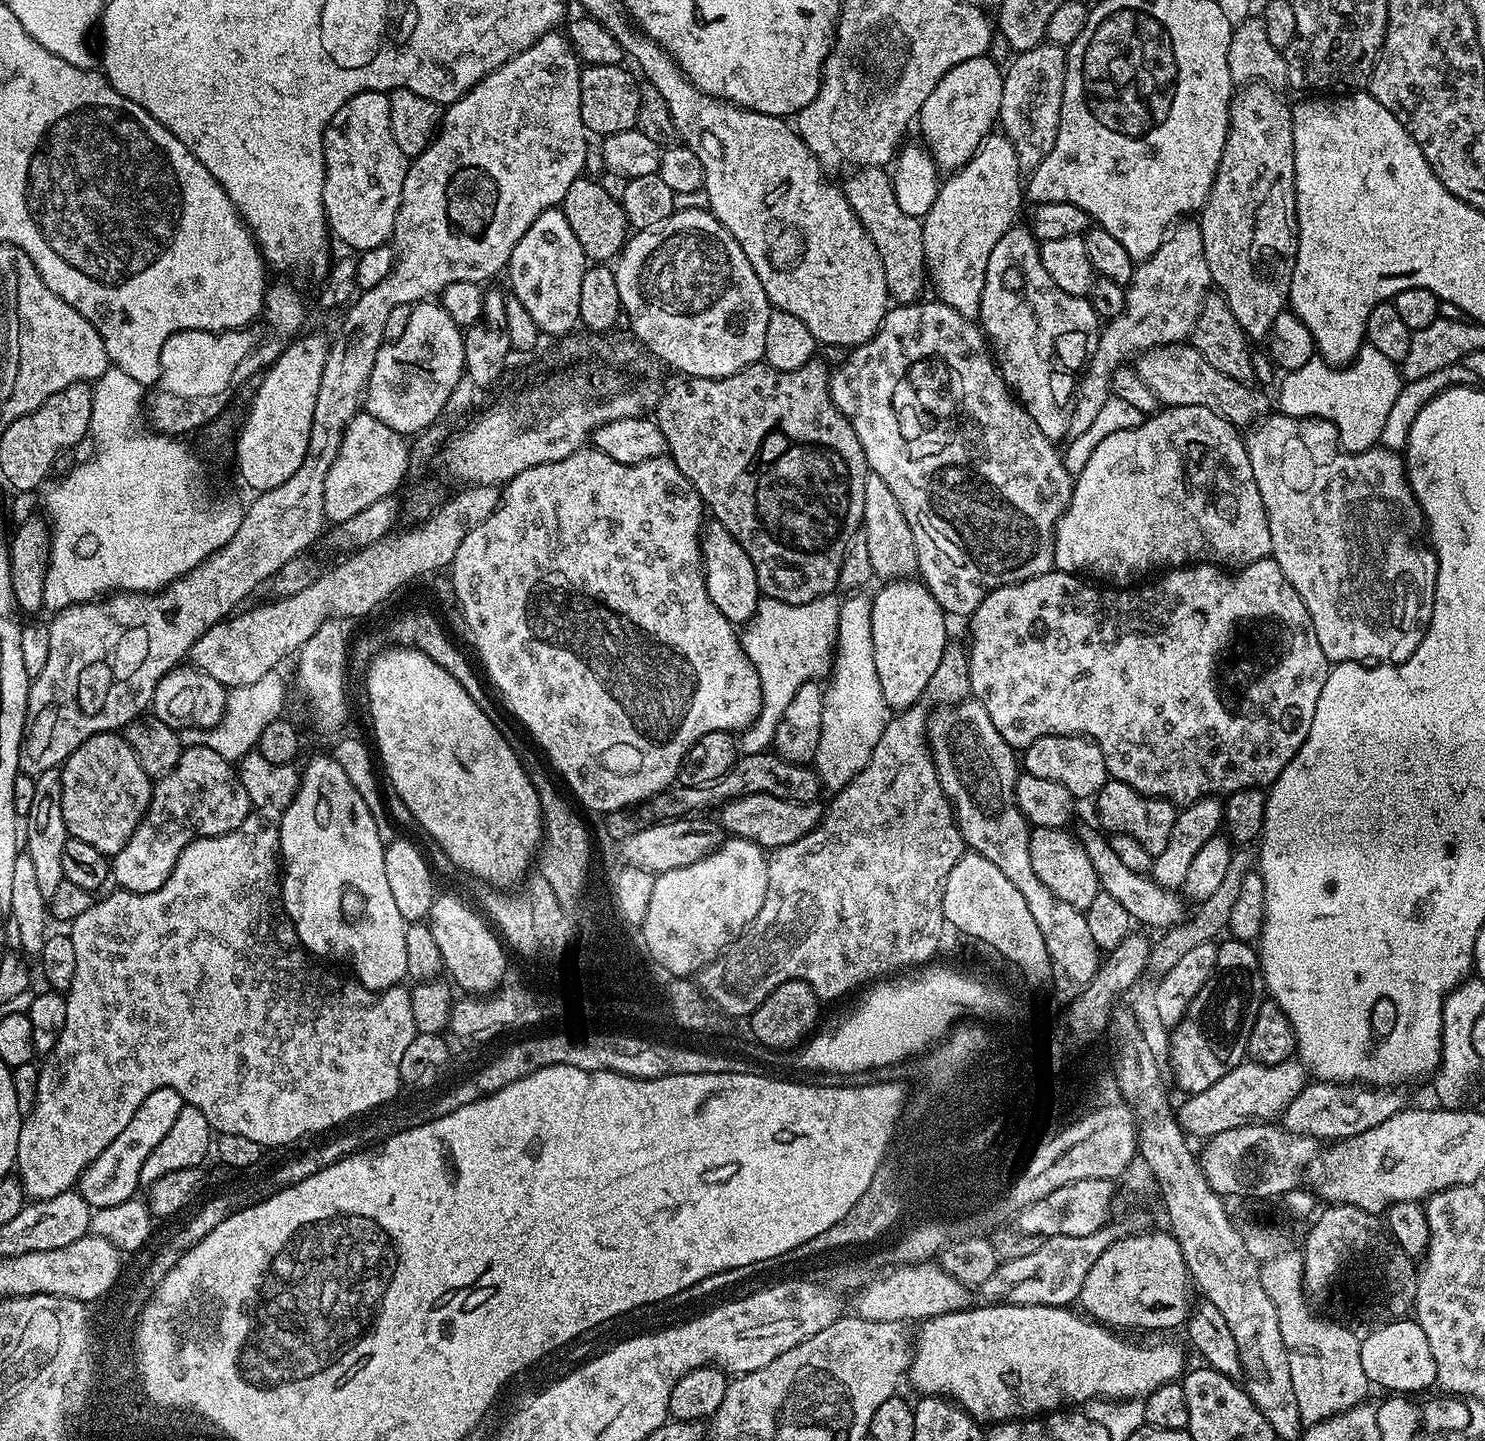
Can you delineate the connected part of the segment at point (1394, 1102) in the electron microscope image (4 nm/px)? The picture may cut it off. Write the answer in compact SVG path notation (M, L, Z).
M1309 1082L1296 1095L1294 1102L1286 1106L1282 1117L1282 1127L1287 1132L1313 1136L1317 1142L1348 1140L1349 1137L1362 1134L1366 1130L1374 1130L1374 1126L1386 1122L1386 1118L1403 1110L1406 1107L1404 1091L1405 1089L1400 1086L1377 1088Z

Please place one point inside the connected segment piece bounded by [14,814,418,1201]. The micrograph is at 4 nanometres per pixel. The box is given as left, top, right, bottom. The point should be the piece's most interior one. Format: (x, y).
(202, 986)

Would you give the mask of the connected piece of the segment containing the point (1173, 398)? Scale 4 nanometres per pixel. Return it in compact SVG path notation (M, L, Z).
M1191 343L1167 344L1139 353L1134 367L1142 382L1160 399L1161 405L1177 408L1201 404L1240 430L1255 425L1269 415L1268 396L1262 389L1251 388L1253 385L1243 380L1226 378L1226 374L1222 374L1222 370L1214 370L1214 366L1210 366L1210 362L1206 362L1206 358L1202 358Z

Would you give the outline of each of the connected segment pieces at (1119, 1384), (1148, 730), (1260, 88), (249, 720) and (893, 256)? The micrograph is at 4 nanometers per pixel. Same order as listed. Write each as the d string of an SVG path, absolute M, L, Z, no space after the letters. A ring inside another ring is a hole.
M990 1304L987 1306L969 1306L961 1312L947 1312L941 1316L932 1316L919 1325L920 1333L914 1336L914 1355L910 1369L910 1381L917 1388L917 1393L925 1396L942 1396L956 1401L961 1408L976 1419L977 1422L1011 1422L1025 1418L1040 1418L1049 1412L1059 1412L1071 1409L1073 1406L1087 1405L1089 1400L1100 1397L1109 1402L1123 1402L1148 1396L1158 1386L1179 1381L1185 1375L1184 1352L1176 1344L1164 1340L1161 1344L1135 1344L1132 1340L1123 1340L1123 1335L1113 1329L1096 1323L1091 1318L1085 1318L1079 1311L1072 1312L1071 1307L1054 1307L1035 1304L1034 1306L1018 1306L1017 1304Z
M1255 560L1253 564L1245 564L1233 571L1236 572L1233 576L1228 572L1231 571L1214 564L1193 562L1165 571L1161 575L1165 576L1153 584L1144 584L1141 588L1124 586L1121 592L1115 592L1112 589L1115 587L1097 586L1079 575L1059 570L1002 586L986 594L970 617L972 641L967 641L966 647L971 695L986 706L990 722L994 722L998 734L1002 734L1013 750L1028 748L1030 742L1043 736L1087 736L1102 750L1109 777L1126 782L1126 786L1144 796L1158 796L1183 806L1193 804L1203 796L1220 798L1247 788L1271 786L1310 734L1310 722L1314 722L1318 694L1322 694L1322 686L1326 686L1330 662L1326 654L1322 654L1322 646L1318 646L1318 634L1314 634L1312 619L1302 598L1294 586L1290 586L1276 560Z
M1267 84L1241 87L1228 107L1228 133L1216 177L1206 202L1198 213L1202 250L1210 266L1215 291L1224 297L1230 314L1245 336L1263 341L1274 326L1274 318L1285 311L1290 282L1296 265L1296 175L1291 107Z
M279 671L267 672L250 686L231 688L227 694L224 719L210 729L186 728L181 731L185 747L205 745L230 762L238 762L255 749L258 738L270 723L283 717L286 704L286 684Z
M857 167L853 172L856 173L842 184L844 197L866 230L870 242L874 242L874 250L878 251L878 258L882 261L889 297L899 305L917 303L923 286L926 286L923 223L915 216L902 214L902 206L898 206L898 198L894 198L892 177L883 167Z

